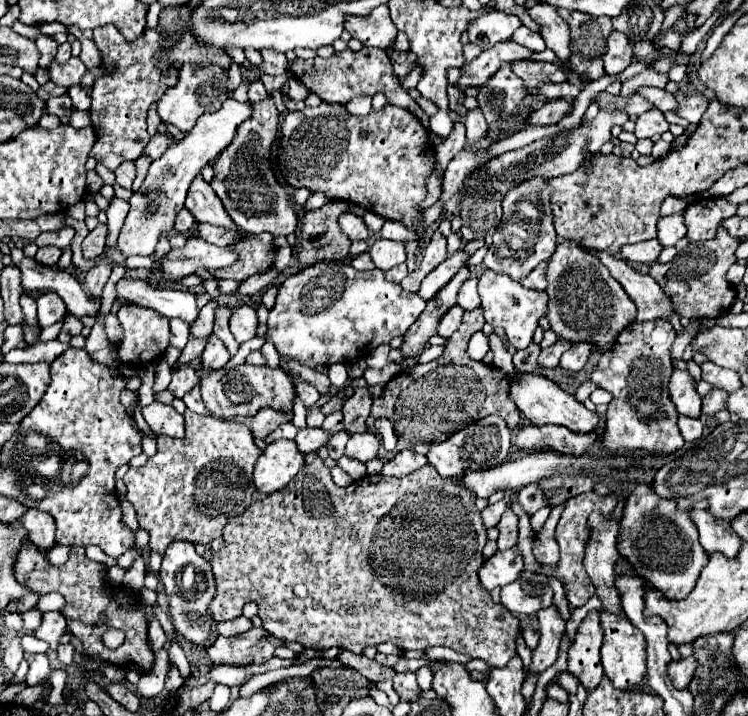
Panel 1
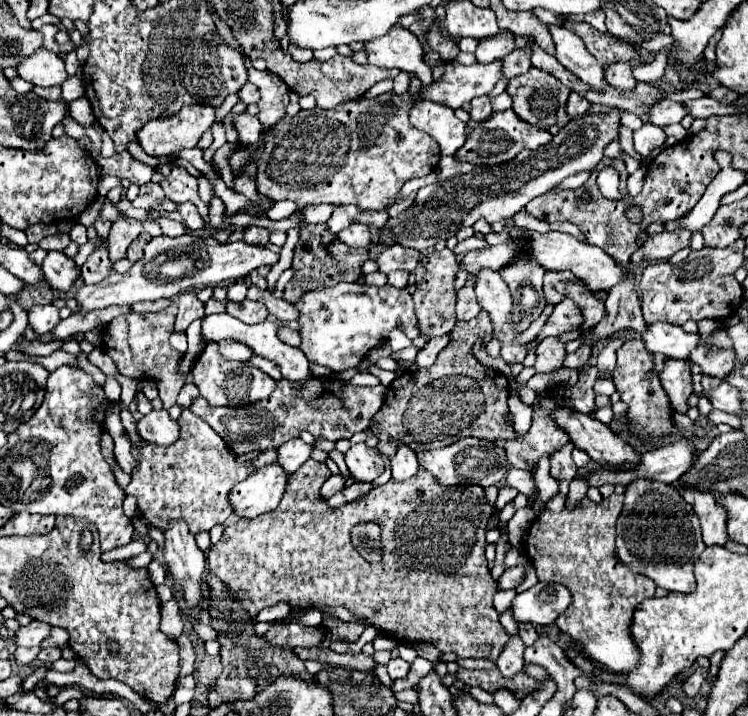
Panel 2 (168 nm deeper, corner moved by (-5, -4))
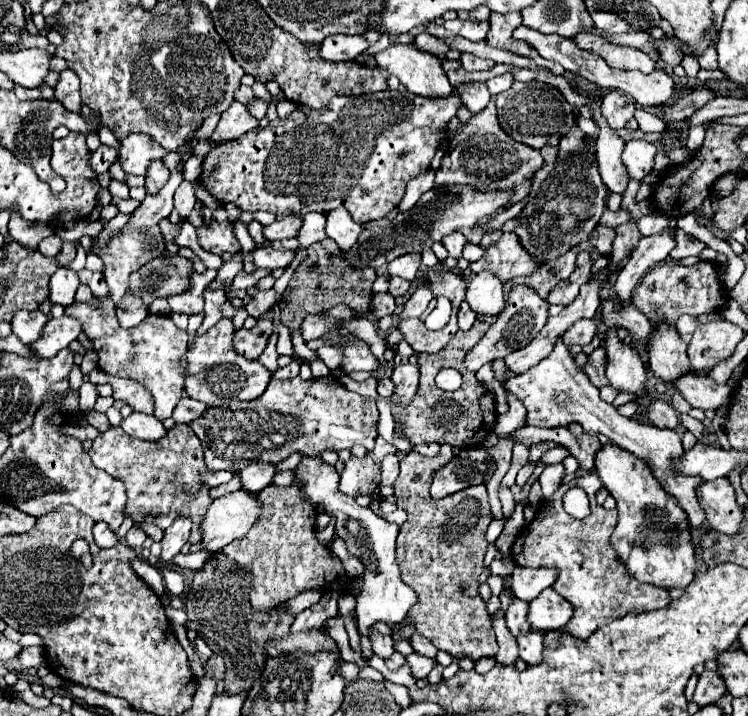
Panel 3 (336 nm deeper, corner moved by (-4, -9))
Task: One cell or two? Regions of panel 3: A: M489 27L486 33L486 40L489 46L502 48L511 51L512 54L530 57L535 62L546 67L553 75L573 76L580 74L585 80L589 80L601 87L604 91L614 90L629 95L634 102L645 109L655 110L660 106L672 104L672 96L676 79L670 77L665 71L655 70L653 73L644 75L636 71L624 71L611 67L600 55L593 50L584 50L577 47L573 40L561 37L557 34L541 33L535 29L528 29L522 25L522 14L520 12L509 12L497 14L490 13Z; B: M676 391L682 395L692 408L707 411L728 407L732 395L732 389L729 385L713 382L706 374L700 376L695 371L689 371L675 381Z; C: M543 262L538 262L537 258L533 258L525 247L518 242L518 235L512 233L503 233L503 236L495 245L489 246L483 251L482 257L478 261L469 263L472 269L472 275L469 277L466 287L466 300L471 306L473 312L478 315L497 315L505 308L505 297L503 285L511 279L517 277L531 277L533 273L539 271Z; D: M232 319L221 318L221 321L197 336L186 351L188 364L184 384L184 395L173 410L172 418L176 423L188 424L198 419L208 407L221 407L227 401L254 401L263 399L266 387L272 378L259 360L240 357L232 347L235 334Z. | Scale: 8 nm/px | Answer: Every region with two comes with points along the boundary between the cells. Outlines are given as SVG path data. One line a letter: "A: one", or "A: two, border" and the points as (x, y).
A: two, border (521, 25), (518, 25), (511, 34), (527, 42), (542, 57), (557, 62), (567, 74)
B: one
C: two, border (472, 274), (481, 270), (488, 270), (503, 284)
D: two, border (184, 393), (196, 399), (208, 406)

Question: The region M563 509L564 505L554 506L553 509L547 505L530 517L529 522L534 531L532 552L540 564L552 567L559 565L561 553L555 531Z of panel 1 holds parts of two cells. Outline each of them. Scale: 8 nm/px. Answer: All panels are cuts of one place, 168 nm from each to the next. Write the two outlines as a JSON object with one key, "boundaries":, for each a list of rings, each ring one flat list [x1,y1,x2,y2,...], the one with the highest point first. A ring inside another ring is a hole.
{"boundaries":[[[544,506,543,508,540,508,533,514,533,516,530,517,530,524,531,528,534,531,534,539,536,539,539,532,541,532,541,528,543,528,543,524,545,524,547,518,549,518,549,514,551,513,551,508,547,506]],[[557,505,551,510,541,532,534,539,532,547,535,559,543,565,557,567,560,560,560,547,555,538,556,526,563,512,564,505]]]}

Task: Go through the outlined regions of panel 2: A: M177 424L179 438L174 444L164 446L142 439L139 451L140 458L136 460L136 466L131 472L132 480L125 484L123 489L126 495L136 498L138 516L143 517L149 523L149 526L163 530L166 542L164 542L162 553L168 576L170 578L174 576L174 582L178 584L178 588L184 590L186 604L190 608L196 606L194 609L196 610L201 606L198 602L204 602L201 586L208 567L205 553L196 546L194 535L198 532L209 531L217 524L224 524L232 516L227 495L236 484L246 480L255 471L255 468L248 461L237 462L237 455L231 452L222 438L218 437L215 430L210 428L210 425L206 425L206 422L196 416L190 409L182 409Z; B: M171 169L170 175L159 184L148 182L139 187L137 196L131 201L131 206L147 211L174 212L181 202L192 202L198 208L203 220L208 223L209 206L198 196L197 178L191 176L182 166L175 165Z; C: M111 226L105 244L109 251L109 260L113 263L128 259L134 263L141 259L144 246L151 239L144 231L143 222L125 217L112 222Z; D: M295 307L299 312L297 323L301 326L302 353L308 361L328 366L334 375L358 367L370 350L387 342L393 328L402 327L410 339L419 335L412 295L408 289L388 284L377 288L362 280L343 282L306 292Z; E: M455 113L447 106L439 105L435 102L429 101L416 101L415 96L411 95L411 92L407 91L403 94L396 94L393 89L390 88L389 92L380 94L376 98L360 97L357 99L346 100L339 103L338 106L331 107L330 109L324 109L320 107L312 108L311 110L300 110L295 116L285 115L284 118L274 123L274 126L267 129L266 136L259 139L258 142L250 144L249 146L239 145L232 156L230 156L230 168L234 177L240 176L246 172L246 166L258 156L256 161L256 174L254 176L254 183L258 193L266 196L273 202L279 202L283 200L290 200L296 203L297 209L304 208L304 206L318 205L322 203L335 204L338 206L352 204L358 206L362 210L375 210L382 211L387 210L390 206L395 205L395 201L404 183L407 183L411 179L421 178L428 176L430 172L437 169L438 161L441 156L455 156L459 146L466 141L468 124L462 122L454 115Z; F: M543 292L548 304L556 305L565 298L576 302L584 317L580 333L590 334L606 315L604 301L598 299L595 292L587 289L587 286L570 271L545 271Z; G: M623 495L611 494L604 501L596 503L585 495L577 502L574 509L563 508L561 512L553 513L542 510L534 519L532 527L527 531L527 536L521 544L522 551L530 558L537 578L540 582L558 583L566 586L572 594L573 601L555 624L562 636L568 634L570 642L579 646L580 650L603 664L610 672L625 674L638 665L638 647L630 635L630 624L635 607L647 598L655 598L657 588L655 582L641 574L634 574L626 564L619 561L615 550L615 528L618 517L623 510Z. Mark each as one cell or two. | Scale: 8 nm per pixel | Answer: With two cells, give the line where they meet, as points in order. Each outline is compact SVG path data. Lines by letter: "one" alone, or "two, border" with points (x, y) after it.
A: two, border (163, 529), (171, 520), (181, 518), (193, 535)
B: two, border (159, 184), (162, 193), (177, 205)
C: two, border (144, 233), (140, 233), (127, 246), (125, 258)
D: one
E: two, border (414, 101), (409, 109), (409, 121), (419, 130), (425, 131), (438, 144), (441, 155)
F: two, border (578, 281), (562, 281), (556, 287), (565, 297)
G: one

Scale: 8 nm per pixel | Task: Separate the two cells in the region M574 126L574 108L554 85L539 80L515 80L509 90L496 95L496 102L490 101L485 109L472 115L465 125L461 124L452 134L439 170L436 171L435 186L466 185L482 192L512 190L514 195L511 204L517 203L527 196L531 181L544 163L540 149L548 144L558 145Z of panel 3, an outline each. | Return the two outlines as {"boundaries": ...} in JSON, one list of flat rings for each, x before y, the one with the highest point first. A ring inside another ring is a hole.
{"boundaries":[[[515,80,509,90,496,95,496,108,498,122,504,131,513,140,538,150,548,144,558,145,565,134,576,126,574,108,571,108,561,91,554,85,539,80]],[[489,102,452,134,451,142,436,171,435,186,466,185,482,192,512,190,511,204,521,201,529,193,532,180,543,165,541,150,524,146,513,140,498,122,496,102]]]}

